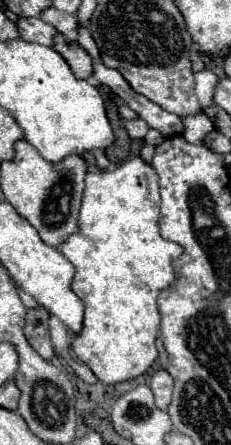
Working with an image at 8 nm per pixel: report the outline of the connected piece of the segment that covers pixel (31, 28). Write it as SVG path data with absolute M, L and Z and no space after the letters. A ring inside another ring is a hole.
M21 17L17 21L17 29L19 29L19 35L23 41L33 41L33 43L47 45L47 47L51 45L53 35L57 33L51 25L43 23L37 17Z

